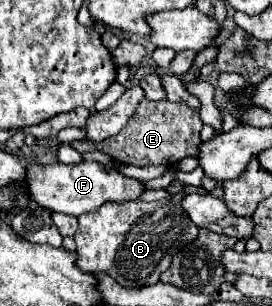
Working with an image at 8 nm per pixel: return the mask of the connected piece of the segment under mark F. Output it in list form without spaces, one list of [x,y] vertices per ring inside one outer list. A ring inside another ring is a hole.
[[[79,162],[79,164],[51,164],[37,166],[27,170],[29,180],[29,196],[37,204],[45,206],[51,212],[63,212],[71,216],[81,216],[87,212],[99,210],[105,202],[129,202],[137,200],[145,192],[145,184],[141,180],[133,180],[117,172],[115,168],[107,170],[97,162]]]

